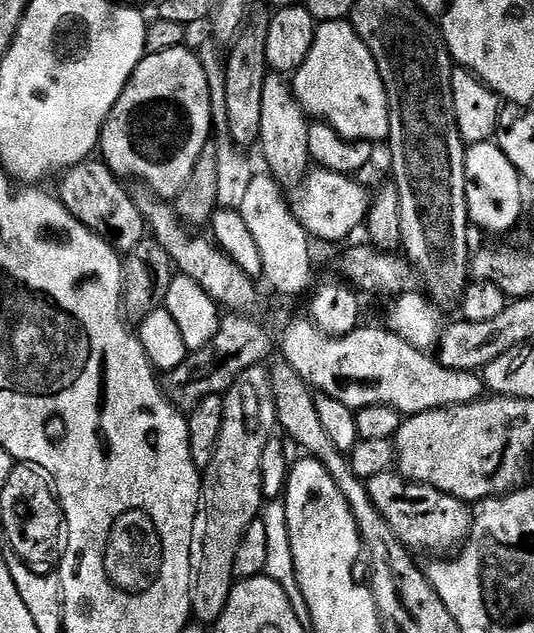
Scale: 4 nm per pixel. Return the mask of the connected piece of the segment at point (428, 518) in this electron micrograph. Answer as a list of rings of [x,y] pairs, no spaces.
[[[396,471],[375,475],[375,479],[371,479],[367,484],[371,503],[375,503],[379,515],[387,519],[391,531],[401,540],[401,544],[410,550],[422,549],[425,553],[433,553],[429,555],[449,555],[460,550],[468,541],[473,515],[466,502],[430,485],[409,481]]]

